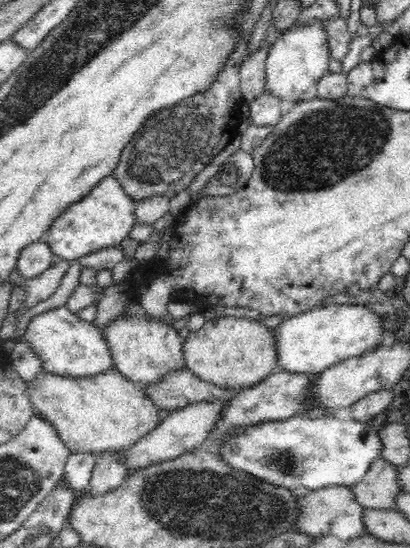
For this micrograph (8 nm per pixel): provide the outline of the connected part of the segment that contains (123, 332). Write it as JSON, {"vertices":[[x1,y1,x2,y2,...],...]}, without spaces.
{"vertices":[[125,312,114,319,103,330,111,348,115,370,140,386,156,385,168,374,187,369,184,359,183,342,180,334,164,320,137,319,131,312]]}

